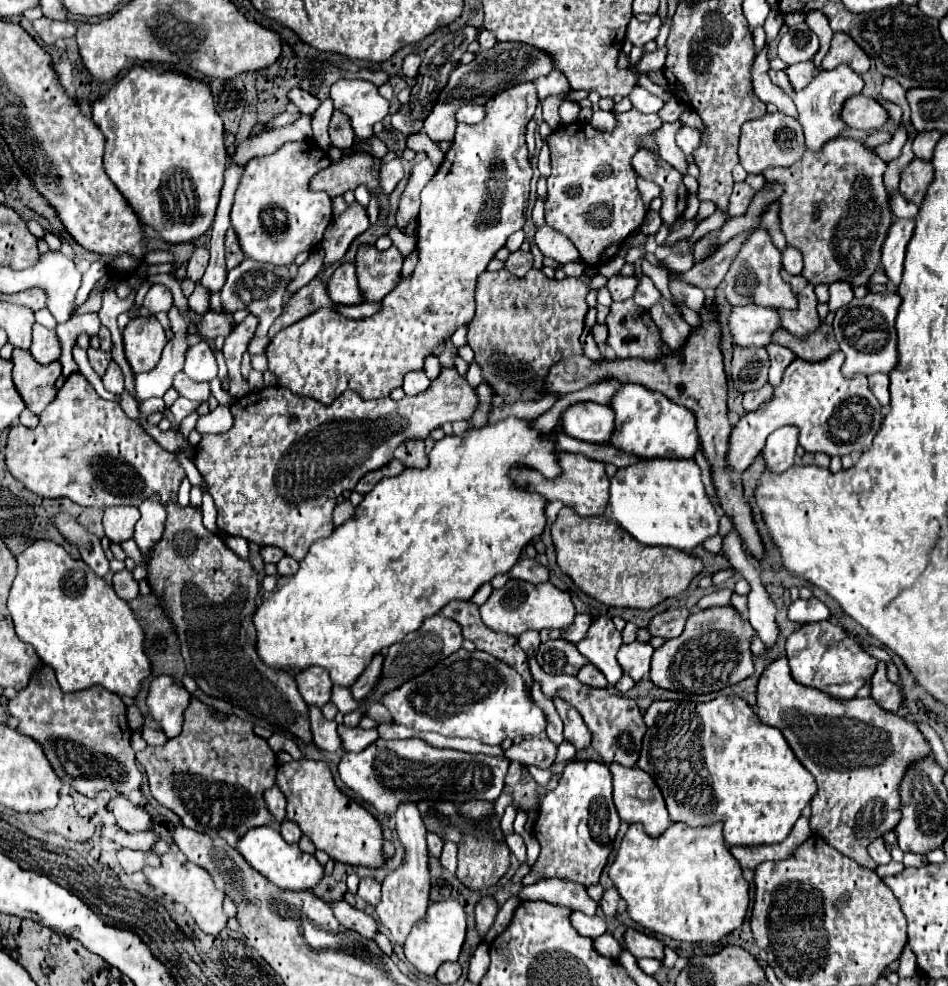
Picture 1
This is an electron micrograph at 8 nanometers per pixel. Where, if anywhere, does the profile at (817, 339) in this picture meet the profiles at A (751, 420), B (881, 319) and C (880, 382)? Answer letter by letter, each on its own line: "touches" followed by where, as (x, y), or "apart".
A: touches (816, 361)
B: touches (835, 337)
C: apart

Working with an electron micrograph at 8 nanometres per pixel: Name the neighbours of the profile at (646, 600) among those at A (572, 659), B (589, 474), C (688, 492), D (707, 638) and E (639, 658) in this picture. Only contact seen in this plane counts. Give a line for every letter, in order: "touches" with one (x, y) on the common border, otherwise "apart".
A: apart
B: touches (582, 515)
C: touches (639, 541)
D: apart
E: apart

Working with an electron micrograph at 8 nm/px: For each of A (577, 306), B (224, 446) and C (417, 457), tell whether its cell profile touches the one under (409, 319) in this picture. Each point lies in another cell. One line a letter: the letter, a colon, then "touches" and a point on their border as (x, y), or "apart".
A: touches (474, 297)
B: touches (334, 399)
C: apart

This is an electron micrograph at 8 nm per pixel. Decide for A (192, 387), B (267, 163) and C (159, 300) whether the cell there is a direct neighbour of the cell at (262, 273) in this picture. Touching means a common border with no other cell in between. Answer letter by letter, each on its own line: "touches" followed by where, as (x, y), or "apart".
A: apart
B: touches (267, 262)
C: apart

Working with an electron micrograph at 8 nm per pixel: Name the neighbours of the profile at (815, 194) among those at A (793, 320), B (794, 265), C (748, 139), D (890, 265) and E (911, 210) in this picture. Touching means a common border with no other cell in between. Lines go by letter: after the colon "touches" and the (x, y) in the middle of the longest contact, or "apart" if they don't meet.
A: touches (806, 280)
B: touches (801, 255)
C: touches (788, 165)
D: touches (883, 244)
E: touches (889, 204)

